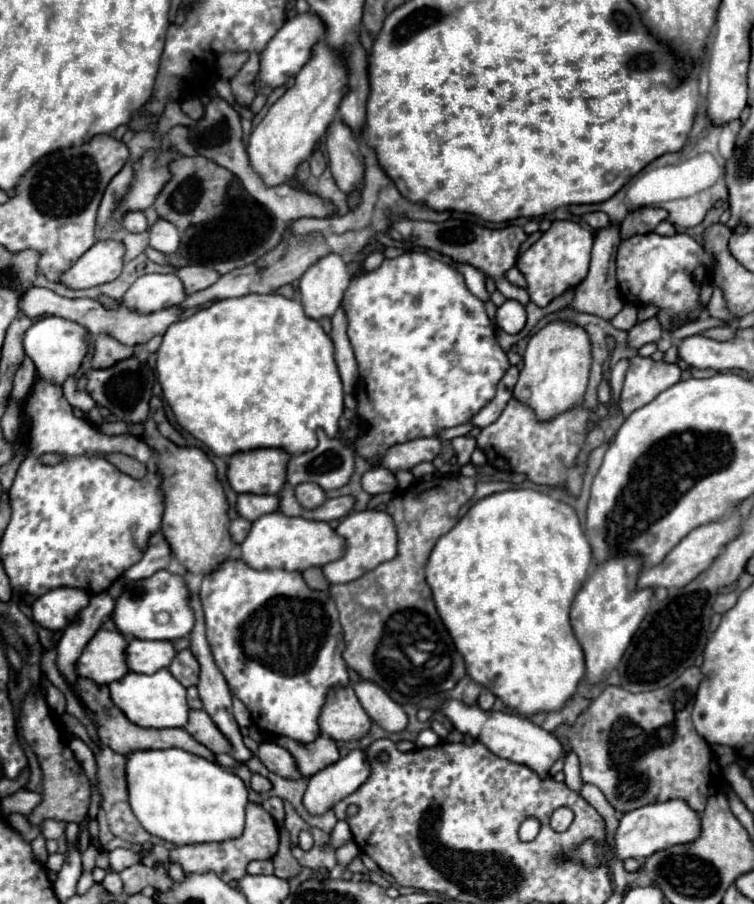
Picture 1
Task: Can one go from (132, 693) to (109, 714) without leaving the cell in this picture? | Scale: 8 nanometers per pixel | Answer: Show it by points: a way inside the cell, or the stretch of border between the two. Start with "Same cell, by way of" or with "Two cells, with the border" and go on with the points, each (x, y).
Two cells, with the border (109, 686), (113, 703), (125, 714), (125, 717), (131, 723), (135, 723), (135, 725), (145, 729), (185, 728)

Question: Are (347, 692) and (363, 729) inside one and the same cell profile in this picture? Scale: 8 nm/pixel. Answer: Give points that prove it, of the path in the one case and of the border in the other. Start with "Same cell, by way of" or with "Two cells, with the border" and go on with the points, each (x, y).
Same cell, by way of (356, 710)

